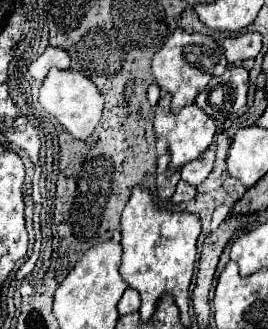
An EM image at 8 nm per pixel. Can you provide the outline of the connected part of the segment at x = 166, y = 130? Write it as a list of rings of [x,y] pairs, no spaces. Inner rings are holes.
[[[160,98],[158,108],[156,108],[156,118],[154,118],[154,130],[156,130],[156,136],[164,136],[168,140],[168,150],[172,158],[170,168],[178,170],[190,160],[198,158],[212,144],[212,138],[216,134],[216,124],[214,124],[214,118],[208,116],[196,104],[190,104],[188,108],[182,108],[180,112],[172,112],[168,110],[168,104],[162,104],[162,98]]]

